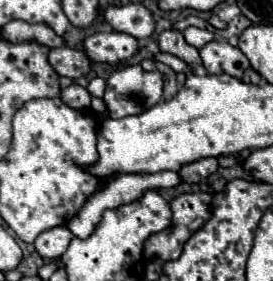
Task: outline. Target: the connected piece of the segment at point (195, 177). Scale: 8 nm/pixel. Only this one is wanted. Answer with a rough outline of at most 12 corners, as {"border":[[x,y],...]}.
{"border":[[215,157],[185,165],[179,175],[199,183],[219,169]]}

